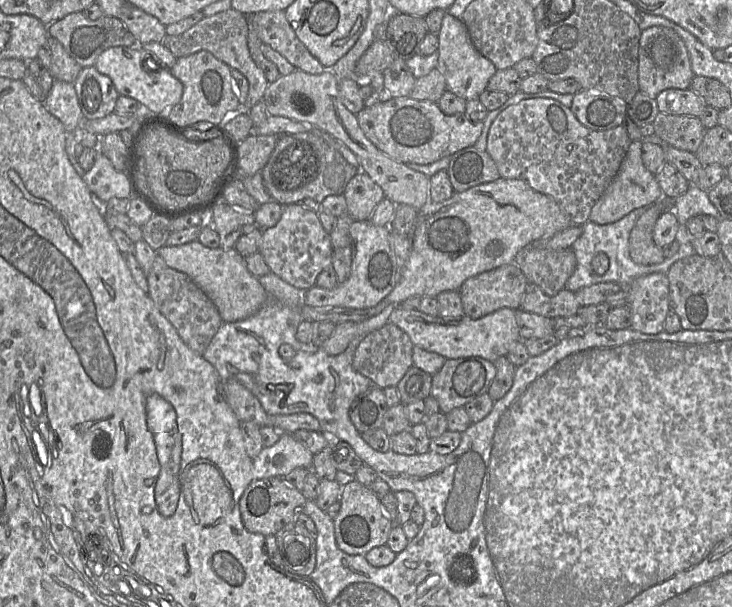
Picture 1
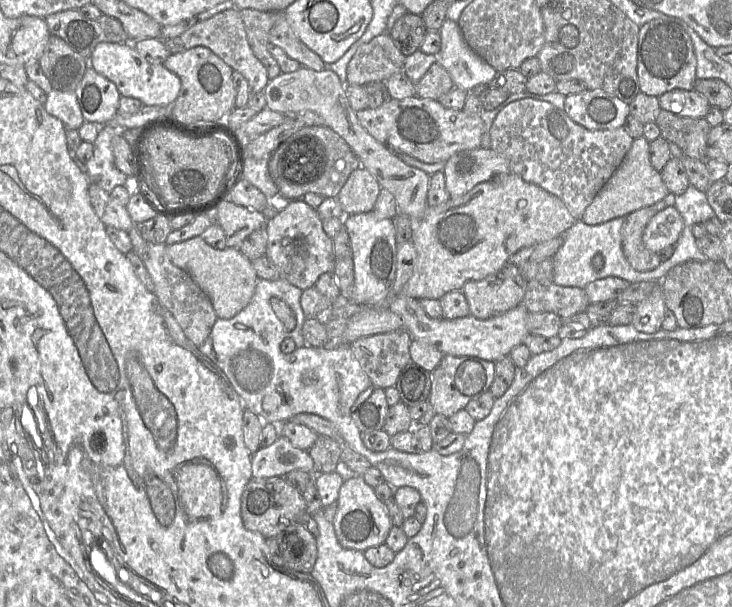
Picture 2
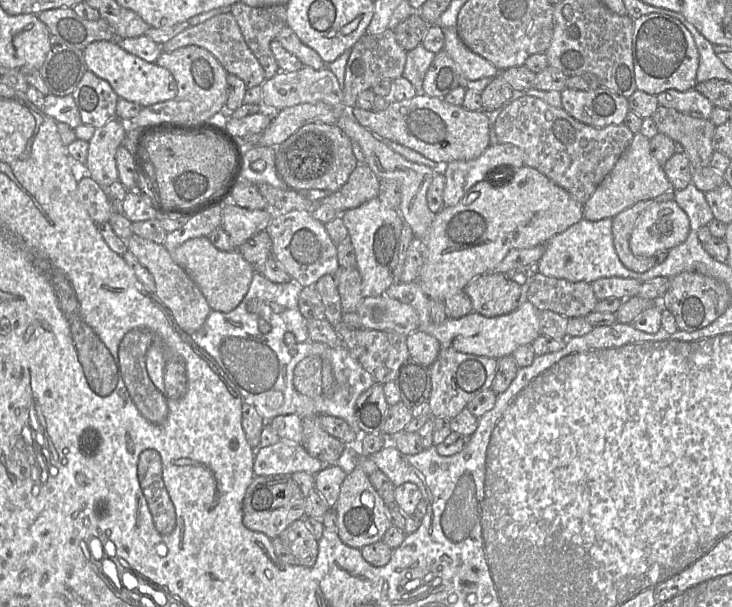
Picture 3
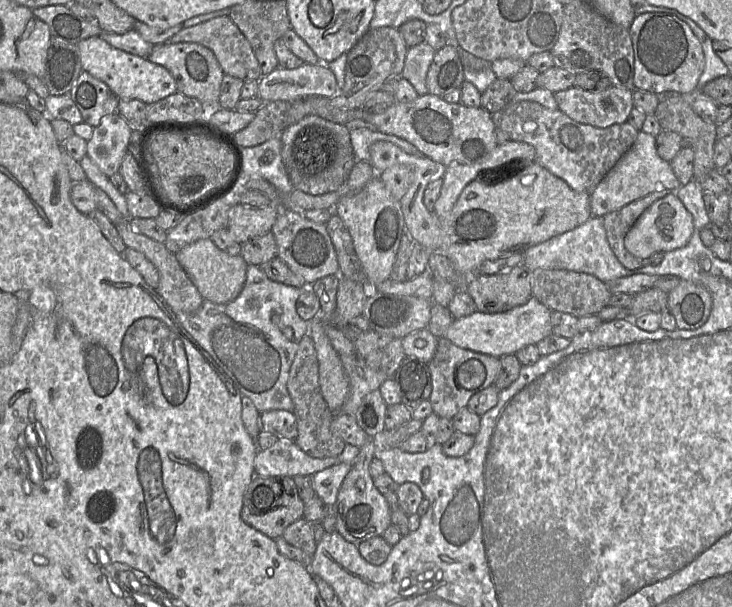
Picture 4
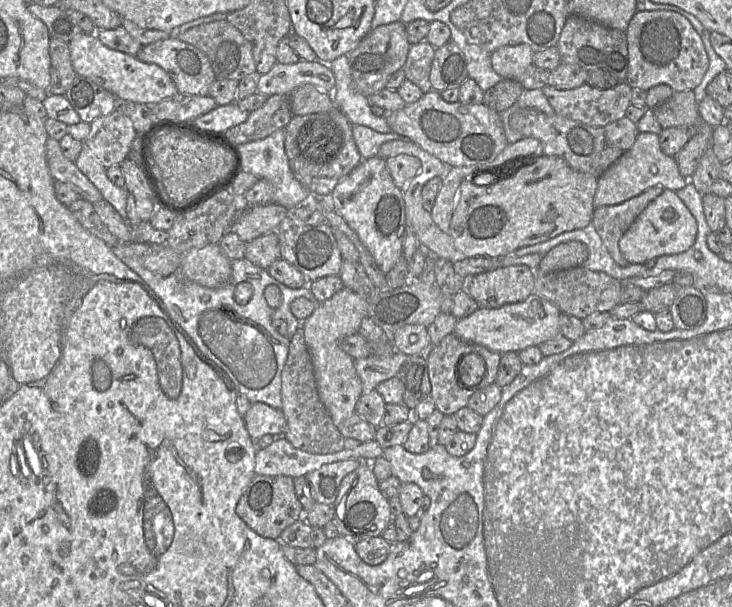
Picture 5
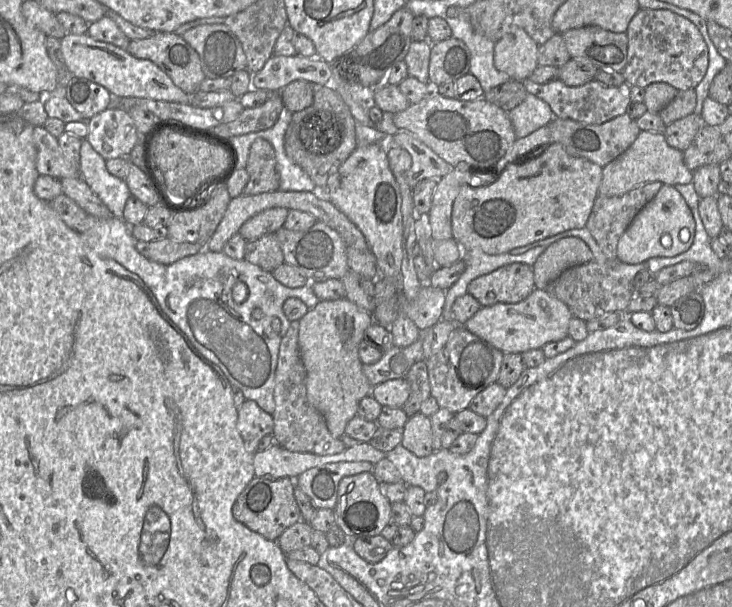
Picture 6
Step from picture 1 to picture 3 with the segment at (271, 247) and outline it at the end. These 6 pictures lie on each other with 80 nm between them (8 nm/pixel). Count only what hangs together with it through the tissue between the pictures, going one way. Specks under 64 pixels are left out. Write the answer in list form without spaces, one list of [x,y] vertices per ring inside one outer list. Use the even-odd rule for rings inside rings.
[[[309,211],[273,213],[265,231],[271,238],[271,255],[283,266],[291,279],[302,287],[314,286],[321,276],[336,275],[340,268],[336,244],[330,239],[324,224],[314,219]]]

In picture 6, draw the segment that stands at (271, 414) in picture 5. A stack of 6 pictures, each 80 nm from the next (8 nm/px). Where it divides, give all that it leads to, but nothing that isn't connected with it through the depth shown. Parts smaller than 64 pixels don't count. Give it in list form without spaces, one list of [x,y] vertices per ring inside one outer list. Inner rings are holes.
[[[245,400],[237,409],[237,430],[246,450],[255,454],[259,441],[267,434],[272,434],[274,422],[271,414],[262,410],[255,401]]]

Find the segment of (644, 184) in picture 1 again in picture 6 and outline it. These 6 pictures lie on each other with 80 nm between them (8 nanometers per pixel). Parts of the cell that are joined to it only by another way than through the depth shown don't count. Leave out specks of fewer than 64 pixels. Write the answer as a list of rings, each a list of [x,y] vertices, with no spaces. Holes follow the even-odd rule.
[[[640,131],[630,147],[603,167],[599,196],[620,196],[648,182],[675,186],[693,181],[693,171],[684,162],[683,152],[671,147],[662,132]]]

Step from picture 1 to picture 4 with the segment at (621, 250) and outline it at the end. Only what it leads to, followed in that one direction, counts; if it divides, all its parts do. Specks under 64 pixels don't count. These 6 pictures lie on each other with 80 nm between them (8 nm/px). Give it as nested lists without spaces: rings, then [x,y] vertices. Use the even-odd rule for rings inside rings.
[[[591,217],[584,224],[555,236],[543,243],[532,246],[522,252],[523,265],[534,271],[538,268],[553,270],[569,270],[595,276],[606,283],[621,277],[644,273],[648,261],[635,270],[625,268],[613,253],[606,236],[602,217]]]

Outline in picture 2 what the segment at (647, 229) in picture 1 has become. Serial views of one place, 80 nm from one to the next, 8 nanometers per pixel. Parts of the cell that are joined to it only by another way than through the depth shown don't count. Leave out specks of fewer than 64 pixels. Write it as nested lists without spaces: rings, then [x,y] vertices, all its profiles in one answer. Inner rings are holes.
[[[668,194],[656,203],[642,207],[625,217],[621,230],[622,249],[629,264],[637,271],[650,271],[661,264],[659,254],[648,250],[642,241],[645,227],[650,219],[664,208],[674,205],[674,197]]]

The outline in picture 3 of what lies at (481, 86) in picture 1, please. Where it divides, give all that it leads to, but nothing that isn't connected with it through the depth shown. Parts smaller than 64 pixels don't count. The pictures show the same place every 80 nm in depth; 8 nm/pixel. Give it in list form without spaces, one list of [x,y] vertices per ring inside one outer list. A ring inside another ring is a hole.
[[[445,28],[444,37],[443,49],[459,67],[463,82],[494,78],[500,72],[486,59],[469,50],[460,39],[456,28]]]

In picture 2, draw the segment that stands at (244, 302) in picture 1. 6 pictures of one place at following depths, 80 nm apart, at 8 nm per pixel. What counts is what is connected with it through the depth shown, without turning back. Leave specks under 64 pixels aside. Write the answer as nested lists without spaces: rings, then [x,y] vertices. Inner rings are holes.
[[[201,236],[166,246],[171,262],[185,271],[210,299],[218,318],[230,319],[244,309],[255,292],[257,274],[248,260],[237,248],[217,250]]]

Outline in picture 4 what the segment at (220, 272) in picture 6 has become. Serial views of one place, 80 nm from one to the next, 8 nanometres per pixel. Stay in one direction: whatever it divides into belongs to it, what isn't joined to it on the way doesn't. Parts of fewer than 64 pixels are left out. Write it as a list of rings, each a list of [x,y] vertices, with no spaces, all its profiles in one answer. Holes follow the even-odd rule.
[[[248,265],[243,289],[233,301],[215,304],[204,299],[194,313],[175,313],[175,317],[182,328],[231,378],[240,394],[252,401],[259,413],[269,410],[292,412],[293,402],[287,391],[289,369],[299,341],[308,334],[310,323],[296,312],[296,301],[301,292],[302,288],[275,282],[260,267]],[[250,299],[258,300],[258,305],[250,307]],[[273,314],[277,314],[284,325],[292,329],[292,340],[285,338],[271,322]]]

